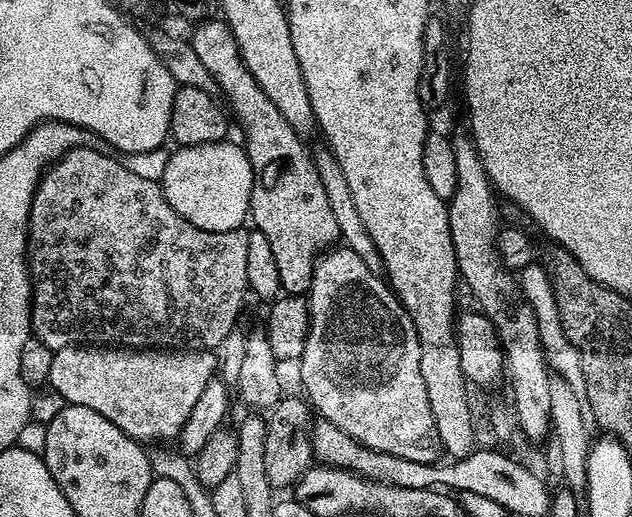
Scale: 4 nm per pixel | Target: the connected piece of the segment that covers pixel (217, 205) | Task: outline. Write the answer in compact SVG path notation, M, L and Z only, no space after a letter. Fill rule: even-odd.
M218 142L178 147L169 152L167 170L163 170L159 183L167 202L171 202L175 211L187 222L203 230L226 232L232 228L240 228L250 215L253 165L240 144Z

